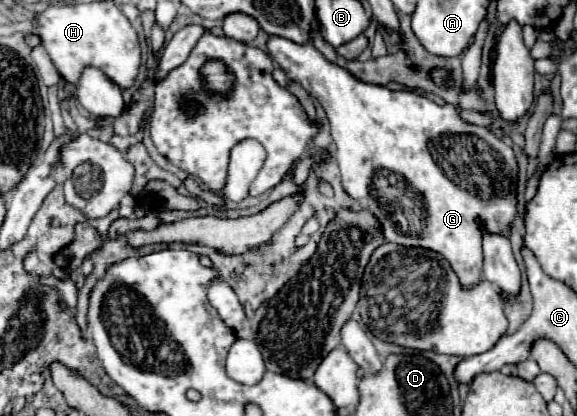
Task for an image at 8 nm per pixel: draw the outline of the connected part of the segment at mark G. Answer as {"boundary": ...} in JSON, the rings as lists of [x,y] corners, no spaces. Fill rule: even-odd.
{"boundary":[[[268,37],[268,55],[272,61],[288,75],[290,81],[300,83],[312,97],[320,101],[334,137],[334,159],[342,173],[344,191],[356,199],[362,209],[368,209],[382,225],[384,239],[404,247],[422,247],[440,253],[450,267],[456,271],[462,289],[472,289],[482,277],[482,229],[488,233],[498,233],[510,237],[512,221],[518,215],[516,207],[516,187],[500,185],[496,187],[496,173],[484,165],[496,161],[498,169],[504,163],[510,169],[510,177],[518,179],[518,163],[512,147],[502,139],[494,137],[486,127],[466,123],[454,105],[436,105],[424,95],[414,91],[388,91],[386,87],[368,85],[354,79],[346,69],[328,63],[314,45],[298,45],[290,39]]]}

